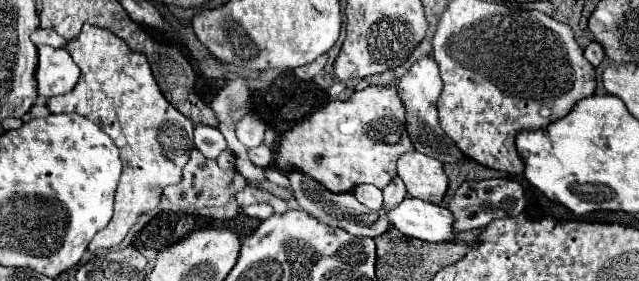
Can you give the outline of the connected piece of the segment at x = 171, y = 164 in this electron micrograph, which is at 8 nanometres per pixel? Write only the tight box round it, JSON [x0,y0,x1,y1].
[46,24,194,252]

